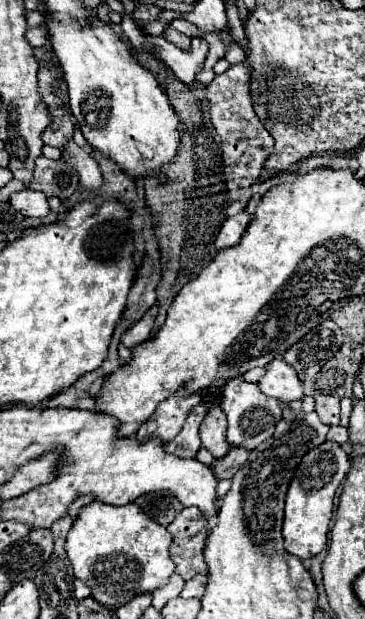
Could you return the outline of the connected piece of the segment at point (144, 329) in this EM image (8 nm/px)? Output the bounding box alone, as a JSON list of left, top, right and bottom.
[122,306,158,348]

